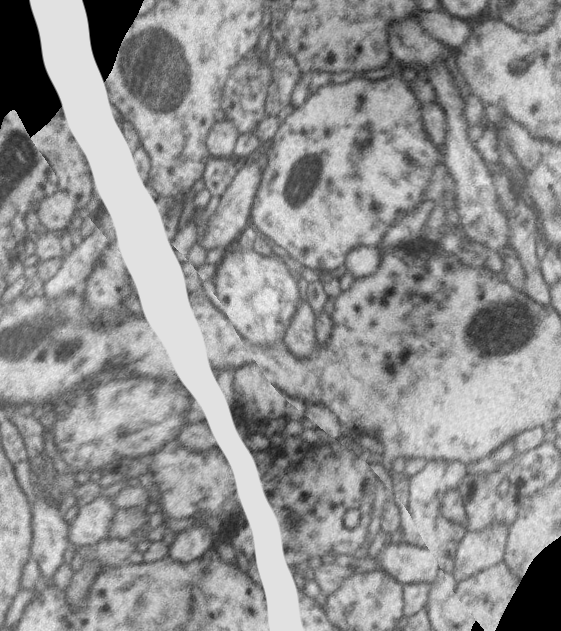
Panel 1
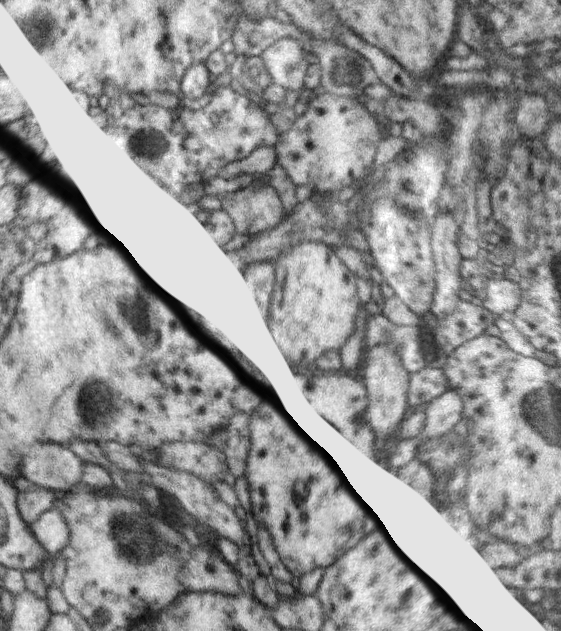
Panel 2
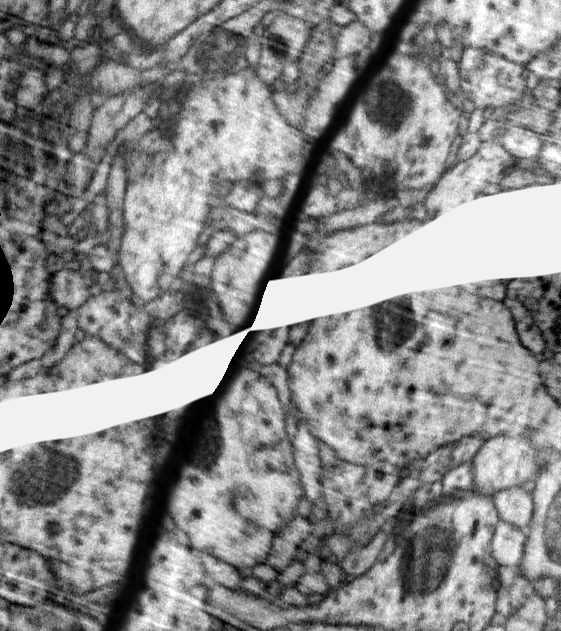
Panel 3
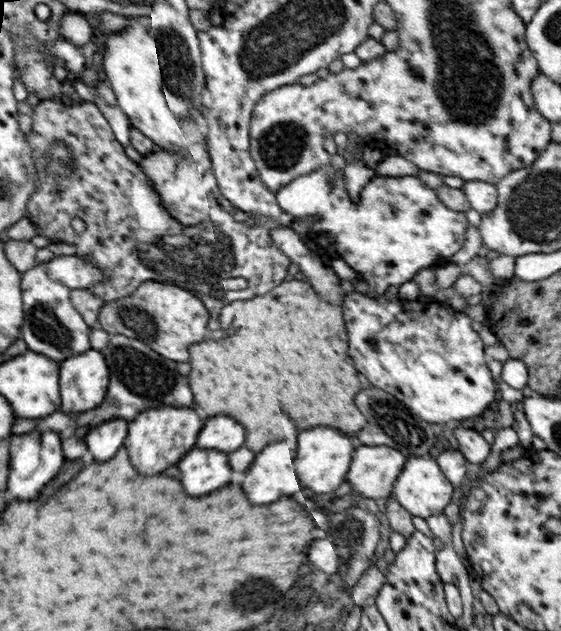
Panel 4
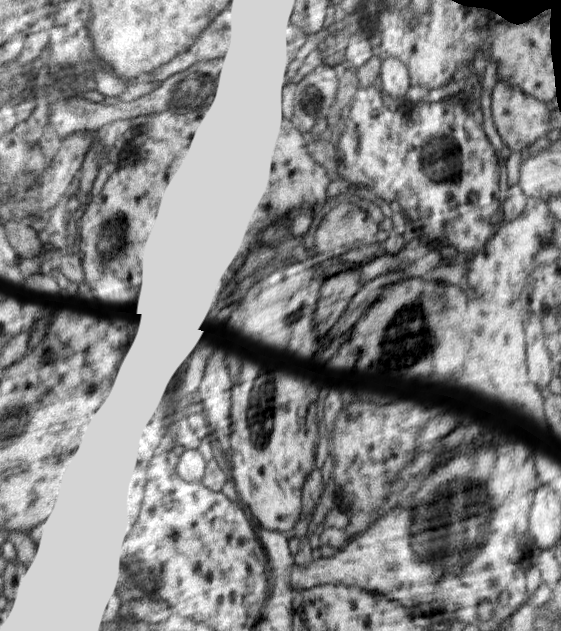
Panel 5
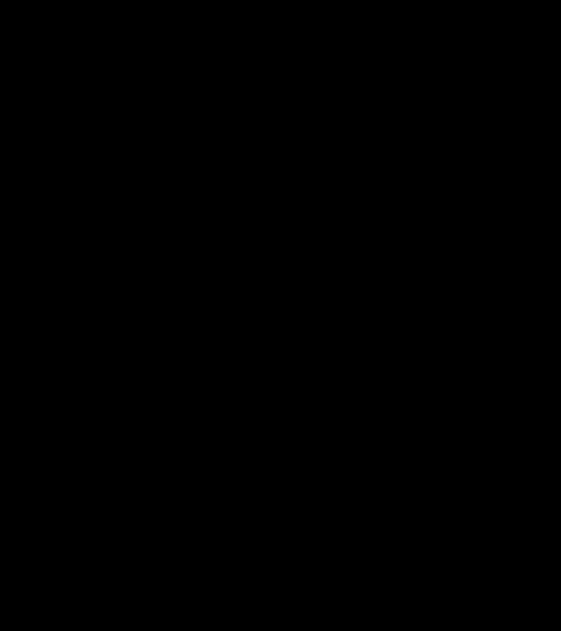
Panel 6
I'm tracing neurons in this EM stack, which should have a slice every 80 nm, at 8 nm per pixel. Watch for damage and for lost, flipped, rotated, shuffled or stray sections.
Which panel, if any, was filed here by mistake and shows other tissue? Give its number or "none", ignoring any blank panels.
4

